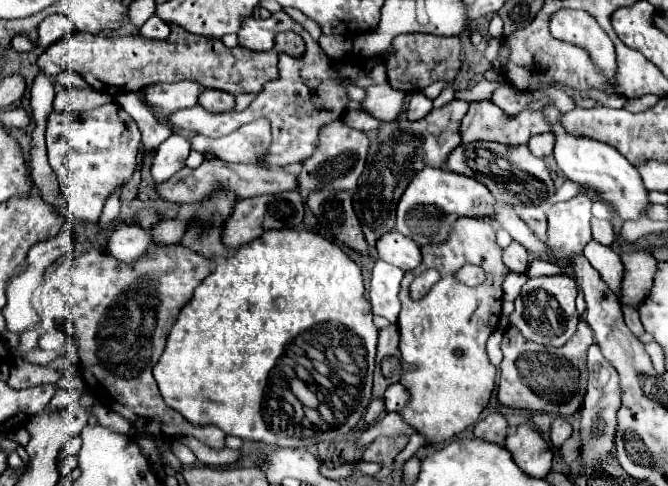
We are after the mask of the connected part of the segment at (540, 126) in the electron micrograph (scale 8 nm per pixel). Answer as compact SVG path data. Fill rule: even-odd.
M472 101L470 103L470 111L464 115L464 119L460 121L460 137L462 143L474 143L474 141L500 141L500 143L512 143L512 145L524 145L528 143L528 139L532 135L538 133L546 133L552 131L552 127L548 127L548 121L544 119L542 109L538 111L522 111L516 117L508 117L500 111L500 107L496 107L492 101Z

